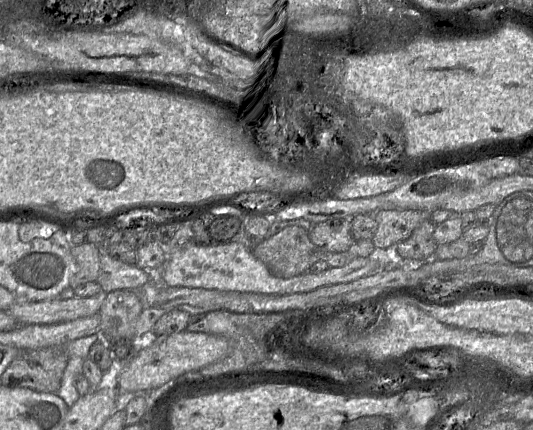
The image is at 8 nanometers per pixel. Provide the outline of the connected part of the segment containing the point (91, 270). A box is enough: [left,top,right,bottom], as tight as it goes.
[70,242,100,289]

